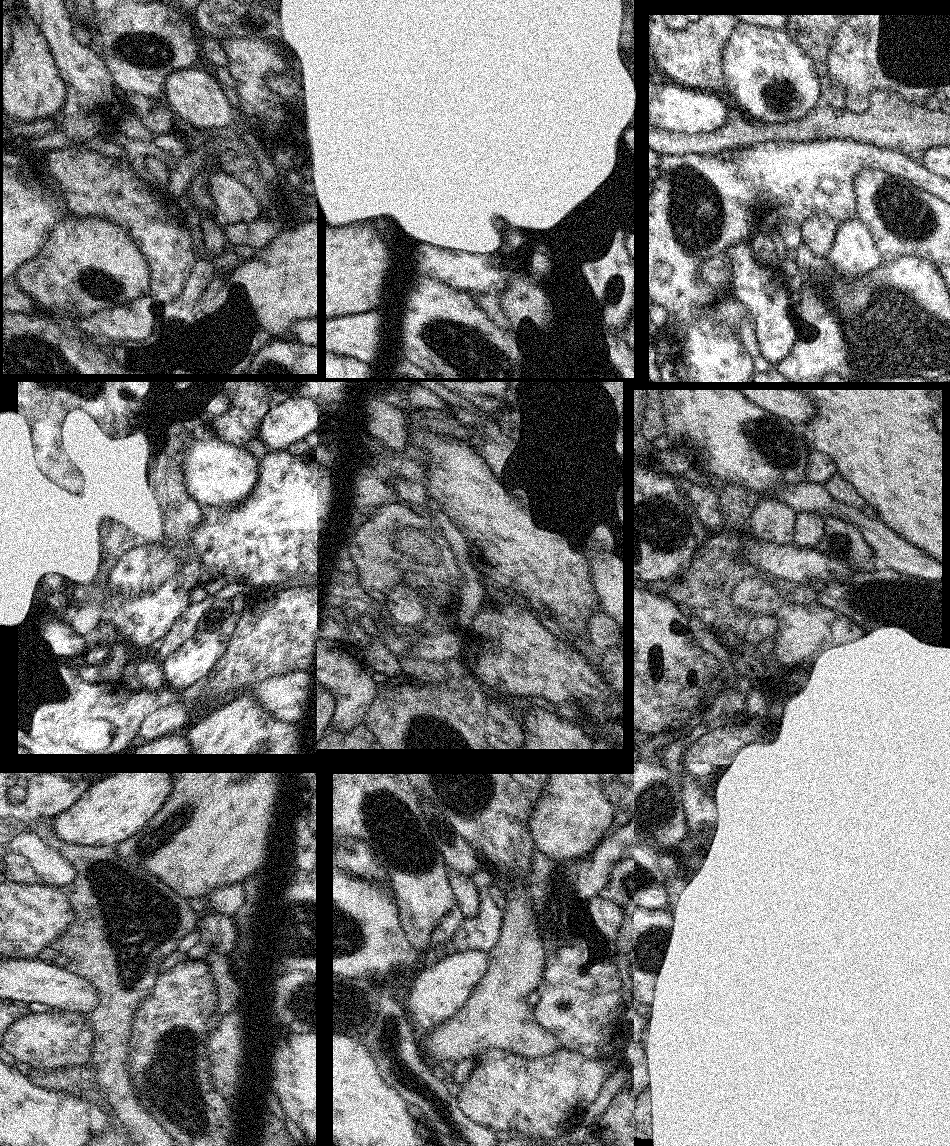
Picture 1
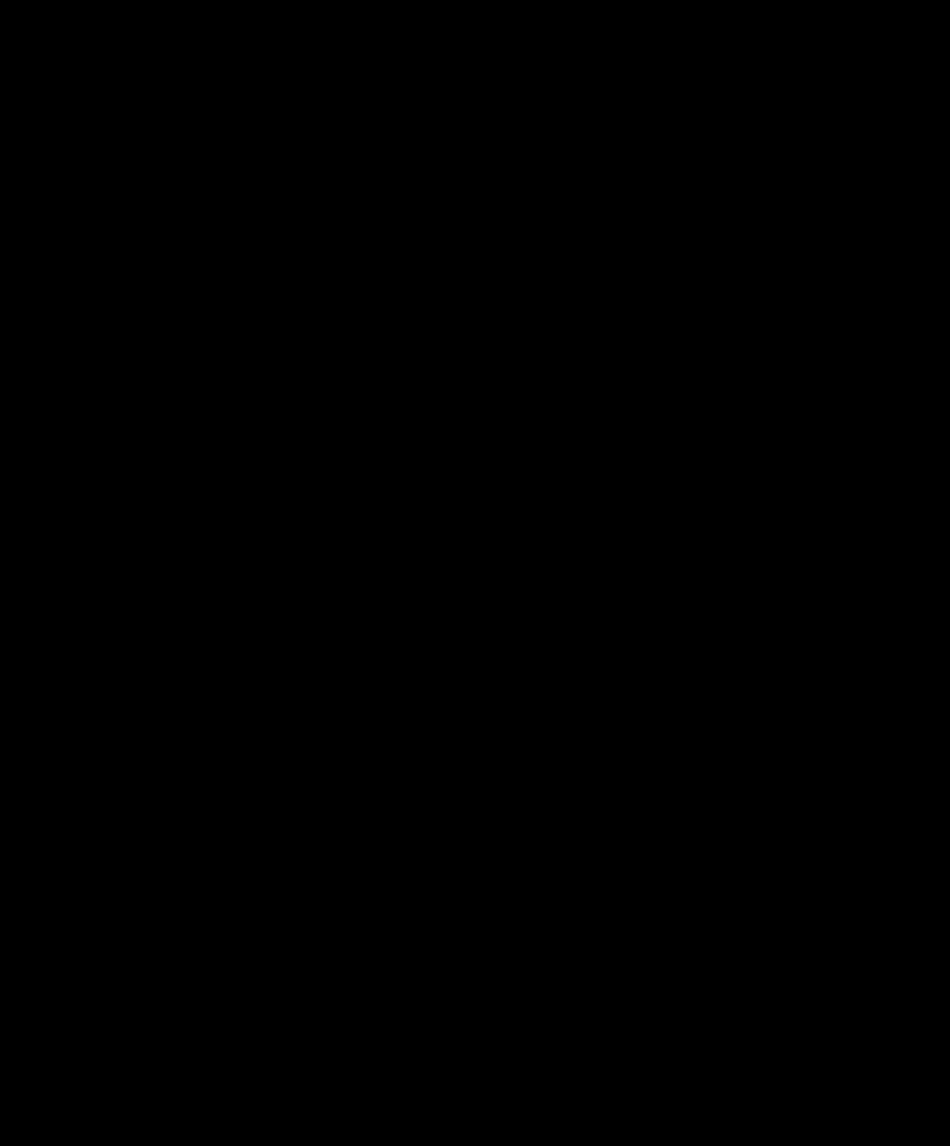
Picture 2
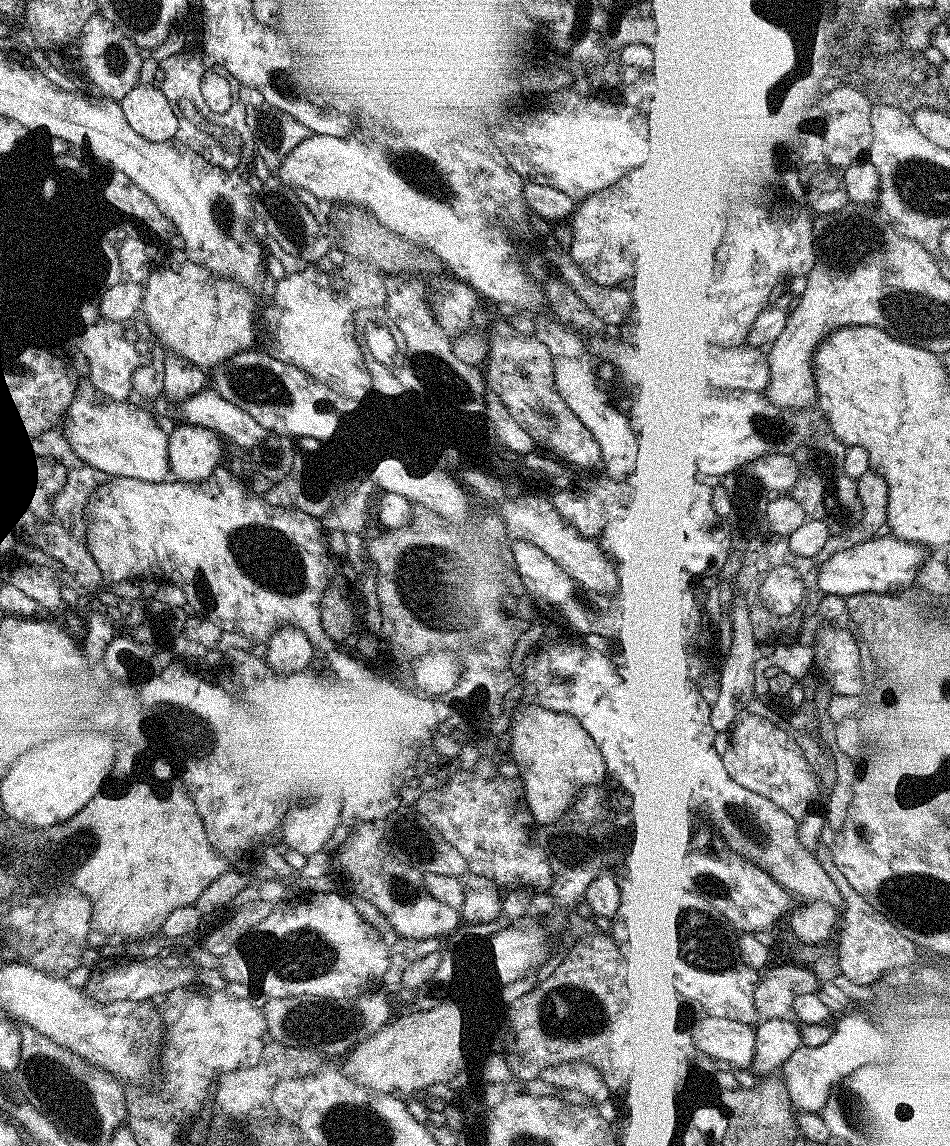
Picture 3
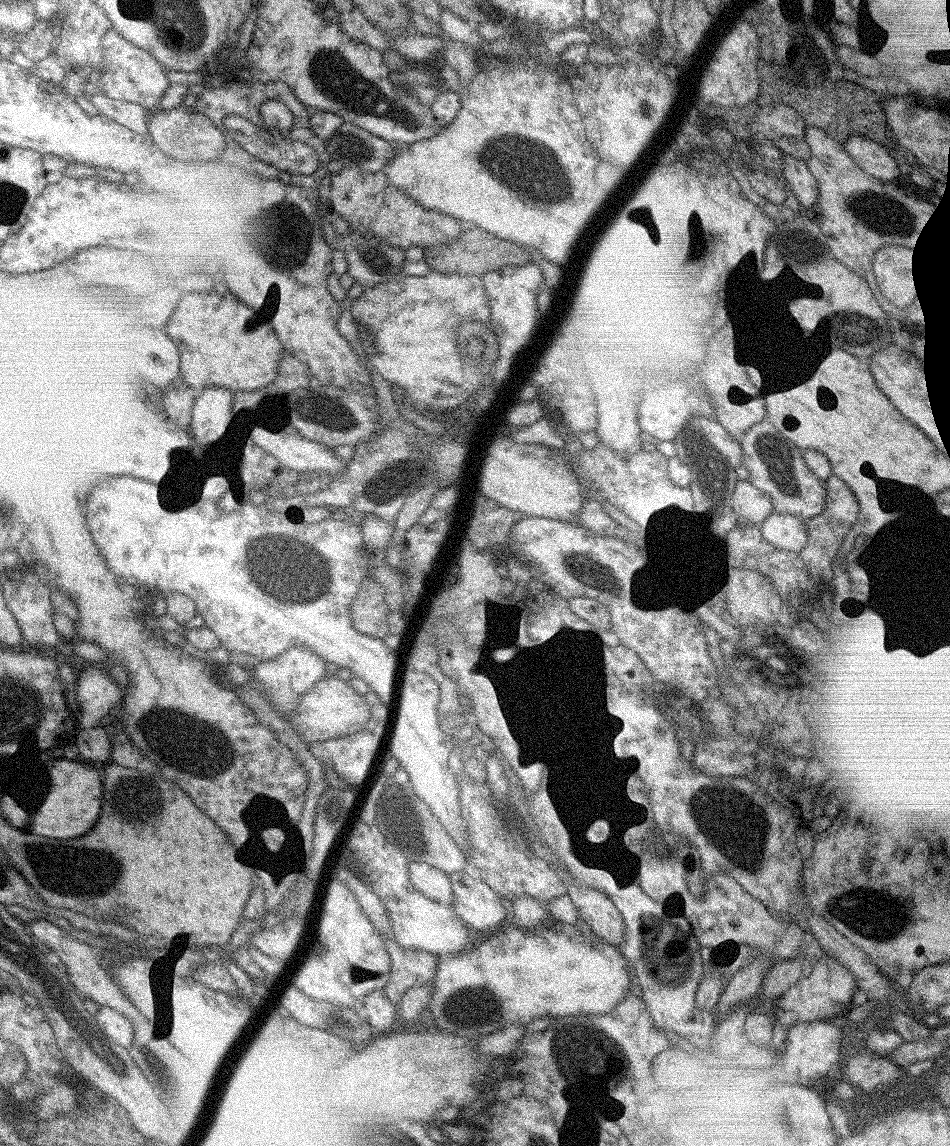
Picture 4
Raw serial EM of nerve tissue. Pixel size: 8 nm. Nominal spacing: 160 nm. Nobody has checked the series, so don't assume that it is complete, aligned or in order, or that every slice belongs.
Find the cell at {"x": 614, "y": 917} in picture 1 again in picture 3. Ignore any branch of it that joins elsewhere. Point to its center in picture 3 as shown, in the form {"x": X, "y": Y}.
{"x": 603, "y": 896}

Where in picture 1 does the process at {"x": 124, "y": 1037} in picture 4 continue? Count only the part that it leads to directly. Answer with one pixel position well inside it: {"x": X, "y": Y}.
{"x": 60, "y": 1038}

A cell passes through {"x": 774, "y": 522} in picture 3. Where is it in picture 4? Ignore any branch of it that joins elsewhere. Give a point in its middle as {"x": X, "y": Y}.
{"x": 750, "y": 503}

